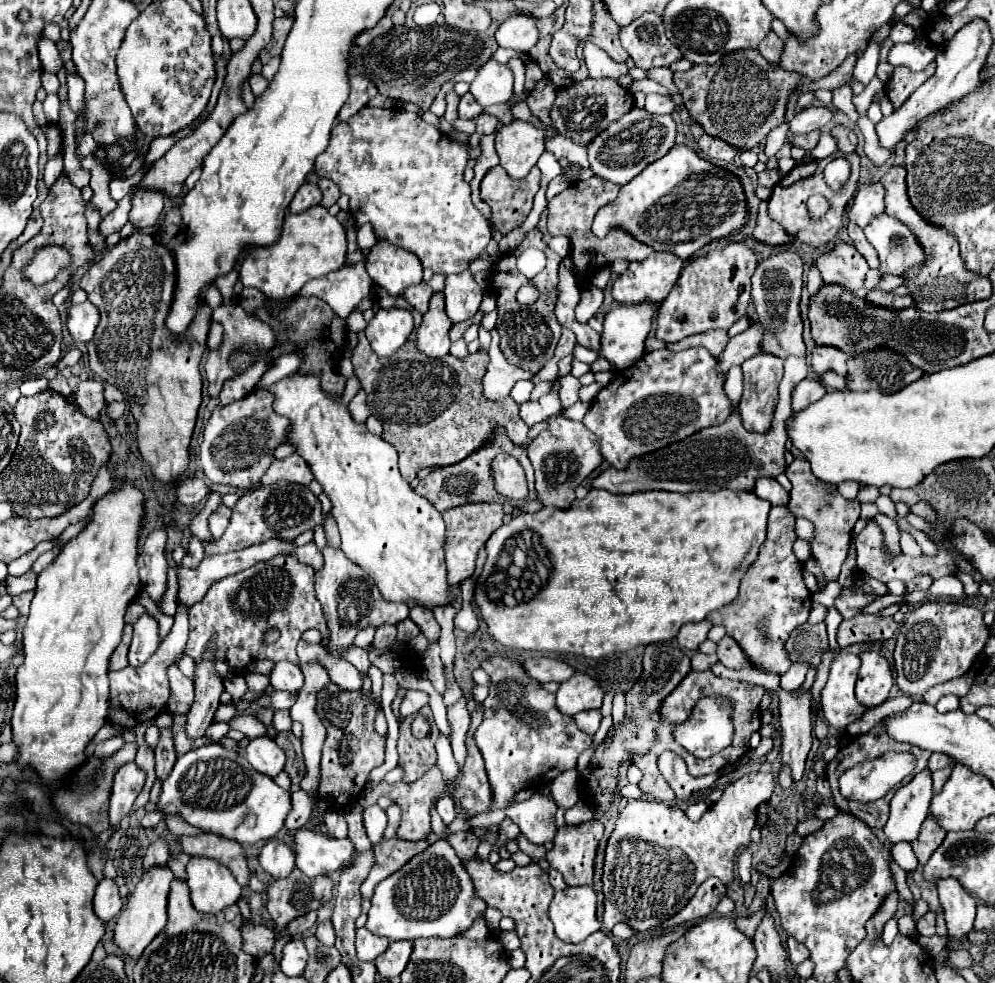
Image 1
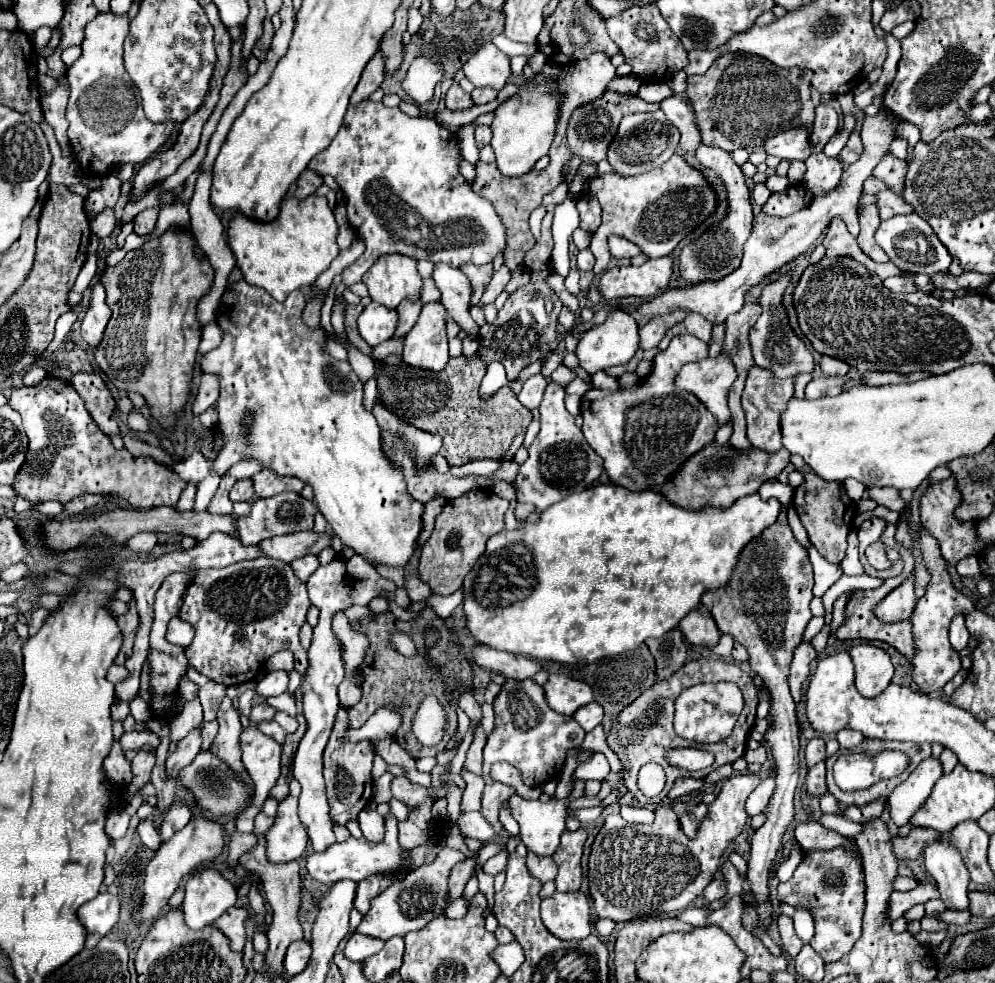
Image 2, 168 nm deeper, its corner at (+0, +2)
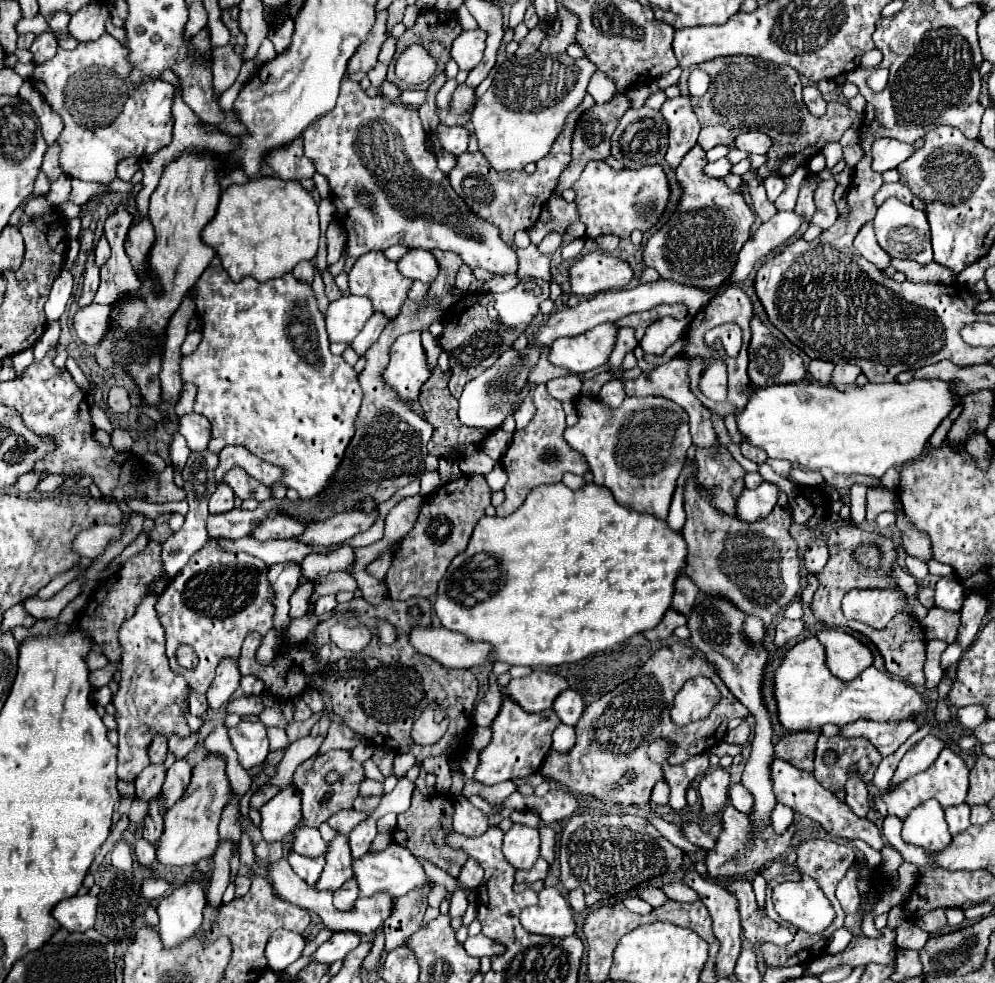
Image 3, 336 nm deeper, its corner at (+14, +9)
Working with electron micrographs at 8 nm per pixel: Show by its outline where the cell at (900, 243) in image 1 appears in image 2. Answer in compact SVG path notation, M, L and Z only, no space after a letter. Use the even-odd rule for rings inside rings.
M917 214L909 216L893 216L889 220L883 220L875 232L875 242L885 250L889 260L907 272L919 272L919 274L935 274L935 272L947 272L947 266L951 264L951 256L947 254L947 248L939 242L939 238L933 234L931 226L919 218Z

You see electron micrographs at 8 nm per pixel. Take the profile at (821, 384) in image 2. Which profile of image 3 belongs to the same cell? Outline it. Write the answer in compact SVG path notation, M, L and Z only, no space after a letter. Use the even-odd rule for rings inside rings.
M841 363L835 365L835 373L833 373L833 383L835 385L851 385L855 383L855 379L861 375L861 369L857 365L851 363Z

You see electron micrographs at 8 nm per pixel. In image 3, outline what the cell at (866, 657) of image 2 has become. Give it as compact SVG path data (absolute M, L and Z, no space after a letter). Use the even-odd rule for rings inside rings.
M823 629L817 639L825 647L827 669L841 681L855 679L863 669L873 665L873 653L867 645L841 629Z

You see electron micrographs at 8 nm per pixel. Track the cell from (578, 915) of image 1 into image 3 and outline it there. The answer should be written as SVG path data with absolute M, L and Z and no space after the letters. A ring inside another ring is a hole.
M545 887L539 893L539 903L521 911L521 925L529 933L547 937L569 937L575 933L573 909L555 887Z

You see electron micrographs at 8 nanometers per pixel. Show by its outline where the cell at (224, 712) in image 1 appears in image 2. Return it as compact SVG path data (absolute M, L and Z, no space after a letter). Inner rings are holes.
M217 720L205 722L203 730L201 730L201 736L203 736L203 746L201 748L209 748L211 742L213 742L213 738L215 738L215 734L217 734Z

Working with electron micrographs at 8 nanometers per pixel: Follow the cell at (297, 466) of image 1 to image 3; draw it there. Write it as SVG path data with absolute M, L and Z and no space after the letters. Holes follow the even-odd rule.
M241 467L229 469L229 473L225 473L225 477L221 481L227 483L239 499L265 501L265 499L271 497L271 487L265 487L261 481L249 477Z

